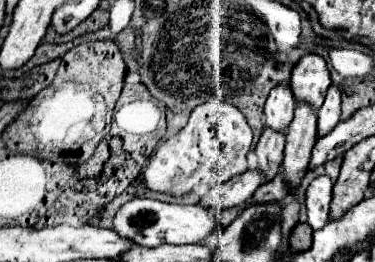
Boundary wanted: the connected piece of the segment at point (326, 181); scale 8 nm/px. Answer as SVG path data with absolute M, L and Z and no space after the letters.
M326 175L314 179L306 189L306 209L308 209L308 225L312 229L322 229L328 223L328 207L332 199L334 181Z

